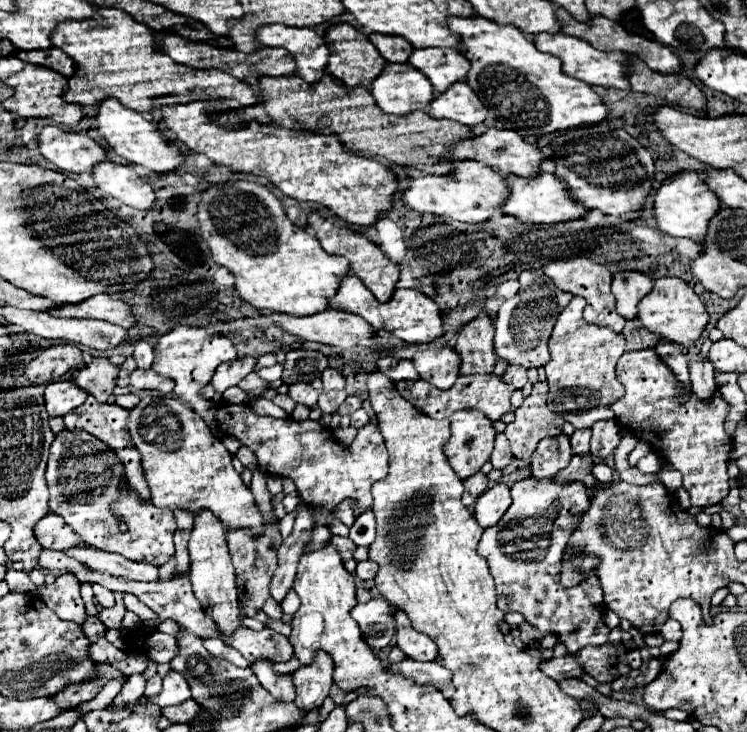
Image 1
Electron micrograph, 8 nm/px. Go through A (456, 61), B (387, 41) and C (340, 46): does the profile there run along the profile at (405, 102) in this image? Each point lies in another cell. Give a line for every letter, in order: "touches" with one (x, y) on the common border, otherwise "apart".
A: touches (423, 74)
B: touches (397, 63)
C: touches (377, 76)

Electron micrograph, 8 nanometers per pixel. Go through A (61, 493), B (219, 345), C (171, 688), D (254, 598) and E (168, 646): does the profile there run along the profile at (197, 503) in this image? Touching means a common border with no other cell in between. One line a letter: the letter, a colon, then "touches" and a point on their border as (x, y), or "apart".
A: touches (172, 509)
B: touches (193, 410)
C: apart
D: touches (249, 532)
E: apart

